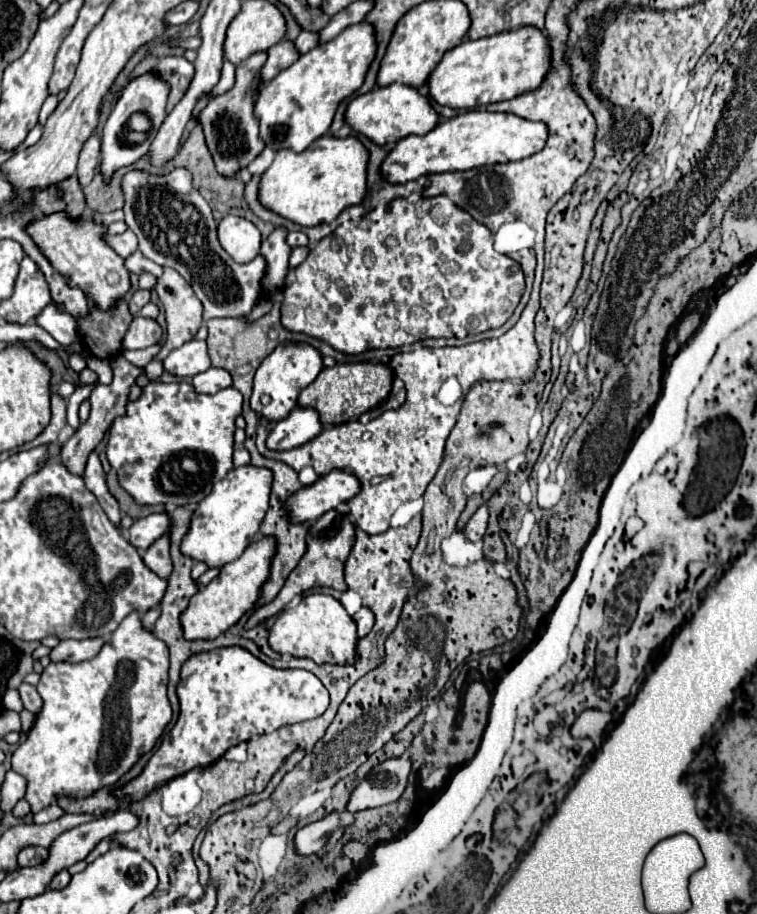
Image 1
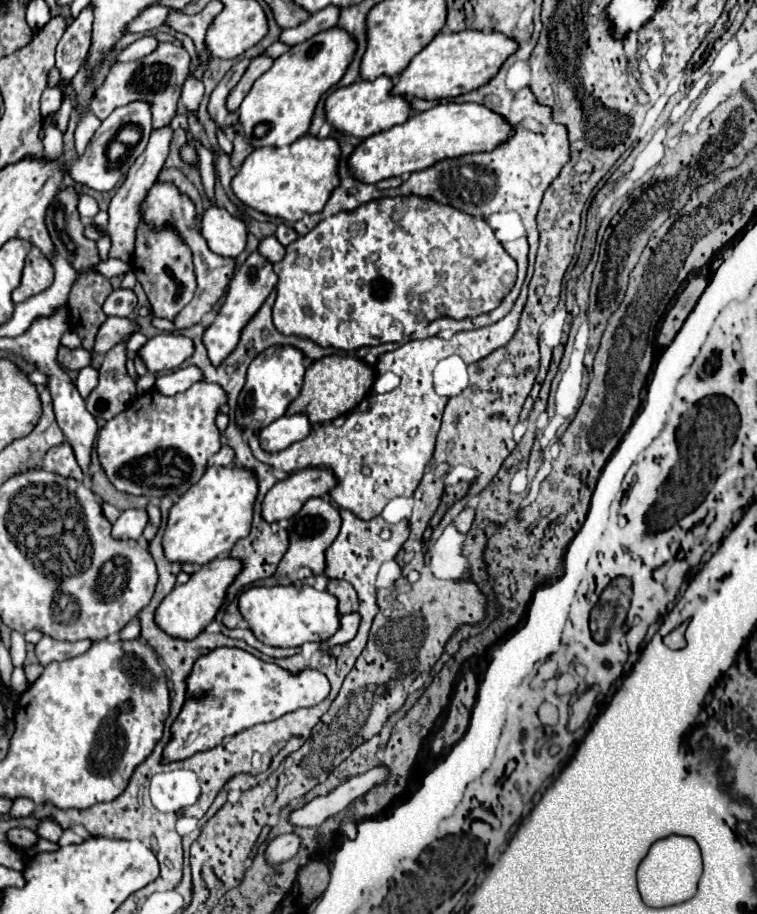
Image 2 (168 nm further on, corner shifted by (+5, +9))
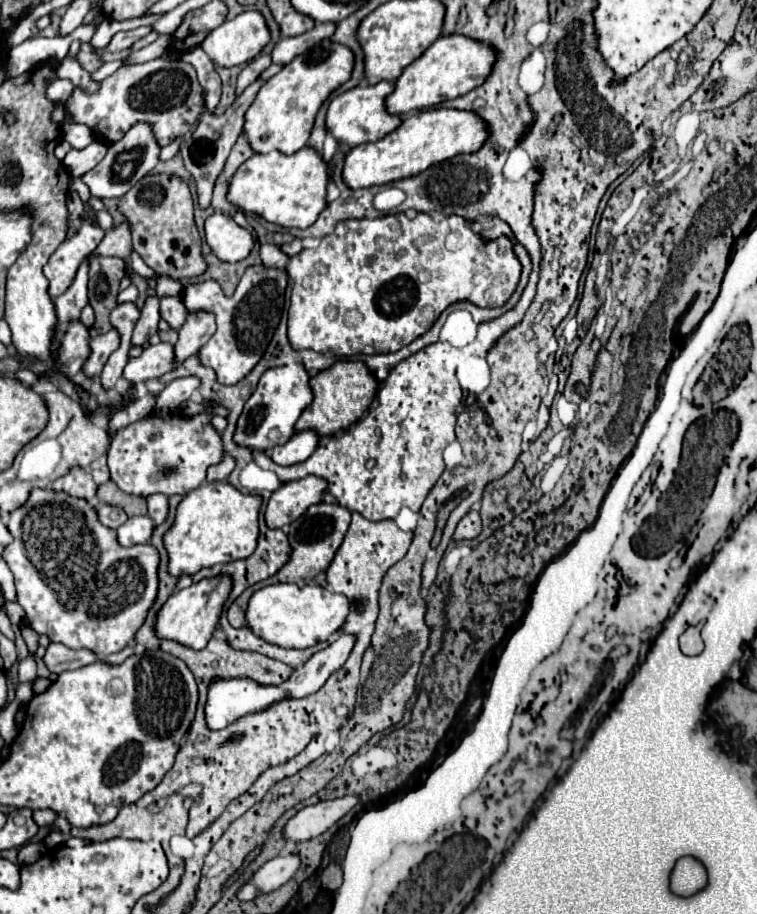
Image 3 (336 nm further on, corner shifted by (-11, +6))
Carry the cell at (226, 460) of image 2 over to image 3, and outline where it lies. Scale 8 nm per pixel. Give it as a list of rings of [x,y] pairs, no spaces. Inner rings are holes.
[[[224,456],[218,464],[214,464],[212,468],[208,468],[208,474],[206,474],[206,480],[208,482],[218,482],[218,480],[226,480],[228,474],[232,472],[234,468],[234,460],[230,456]]]

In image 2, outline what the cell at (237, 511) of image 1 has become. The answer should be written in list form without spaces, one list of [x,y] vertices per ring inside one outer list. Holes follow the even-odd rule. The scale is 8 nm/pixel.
[[[208,467],[204,477],[184,493],[170,509],[164,553],[168,561],[206,565],[222,553],[228,553],[240,537],[248,535],[254,515],[258,481],[252,469],[244,467]]]

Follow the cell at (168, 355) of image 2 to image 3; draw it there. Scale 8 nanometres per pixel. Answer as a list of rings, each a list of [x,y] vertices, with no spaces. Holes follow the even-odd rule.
[[[146,344],[142,354],[138,358],[128,358],[128,364],[124,366],[124,378],[130,384],[138,384],[138,382],[146,382],[152,378],[160,378],[162,374],[170,372],[172,368],[176,368],[176,364],[172,364],[172,346],[170,344],[156,344],[150,346]]]

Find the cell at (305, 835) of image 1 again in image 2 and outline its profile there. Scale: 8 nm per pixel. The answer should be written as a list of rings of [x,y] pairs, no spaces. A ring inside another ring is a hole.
[[[286,833],[286,835],[280,835],[276,839],[272,839],[268,843],[268,849],[266,849],[266,859],[268,863],[284,863],[288,859],[292,859],[298,849],[300,849],[300,837],[296,833]]]

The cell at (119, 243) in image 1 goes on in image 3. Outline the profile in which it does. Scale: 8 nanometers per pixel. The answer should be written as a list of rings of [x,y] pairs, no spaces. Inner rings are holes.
[[[80,224],[80,228],[76,230],[76,234],[68,240],[64,240],[56,252],[50,256],[48,264],[44,266],[44,274],[50,282],[50,296],[56,298],[62,292],[66,292],[66,288],[72,284],[76,270],[80,266],[80,262],[92,252],[92,248],[96,248],[96,244],[100,244],[100,240],[104,238],[104,230],[92,224]]]

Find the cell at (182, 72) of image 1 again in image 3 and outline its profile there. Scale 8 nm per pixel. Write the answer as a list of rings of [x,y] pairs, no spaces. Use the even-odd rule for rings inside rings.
[[[156,58],[144,64],[120,66],[112,76],[100,82],[100,88],[94,94],[76,88],[74,94],[66,100],[66,114],[72,122],[88,126],[94,138],[106,144],[122,140],[122,136],[134,124],[148,122],[158,146],[166,146],[174,138],[184,136],[198,122],[202,104],[204,92],[198,84],[194,66],[182,60]]]

